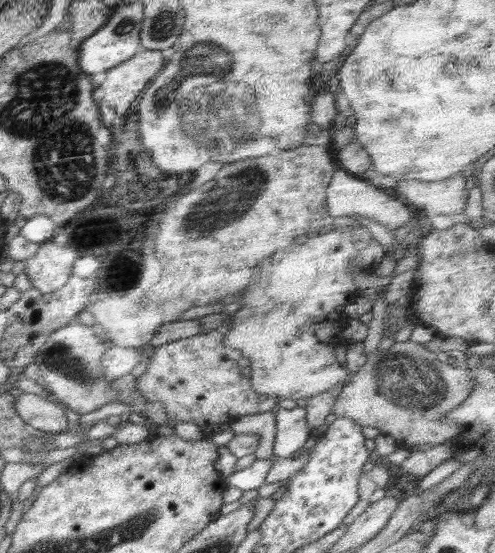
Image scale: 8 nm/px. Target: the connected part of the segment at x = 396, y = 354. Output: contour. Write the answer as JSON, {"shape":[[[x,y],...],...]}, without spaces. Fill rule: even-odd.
{"shape":[[[411,339],[395,341],[390,348],[377,347],[365,357],[365,364],[353,373],[350,382],[342,385],[331,413],[337,418],[349,417],[357,425],[376,427],[395,438],[399,448],[439,445],[461,434],[457,421],[443,418],[465,402],[478,385],[469,367],[444,363],[437,354],[425,349],[423,343]]]}

